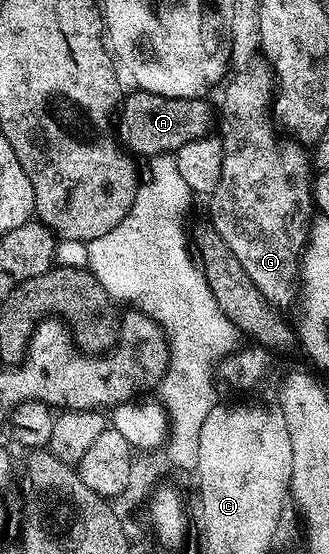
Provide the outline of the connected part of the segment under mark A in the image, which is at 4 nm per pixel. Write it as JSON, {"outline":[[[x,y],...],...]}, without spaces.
{"outline":[[[133,89],[119,104],[115,115],[115,135],[120,146],[130,156],[163,155],[176,153],[187,141],[204,139],[210,134],[209,126],[214,126],[215,111],[205,104],[204,98],[184,99],[183,97],[163,97],[159,93]]]}

